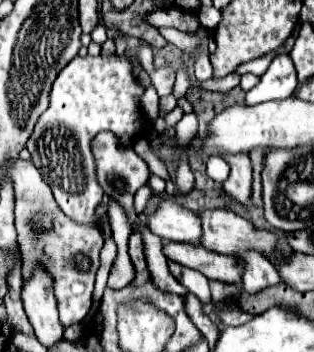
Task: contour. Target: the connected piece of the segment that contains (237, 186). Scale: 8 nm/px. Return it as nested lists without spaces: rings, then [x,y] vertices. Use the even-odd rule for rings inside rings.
[[[237,154],[235,158],[225,158],[231,166],[231,174],[223,184],[227,196],[237,200],[243,208],[251,202],[251,158]]]

